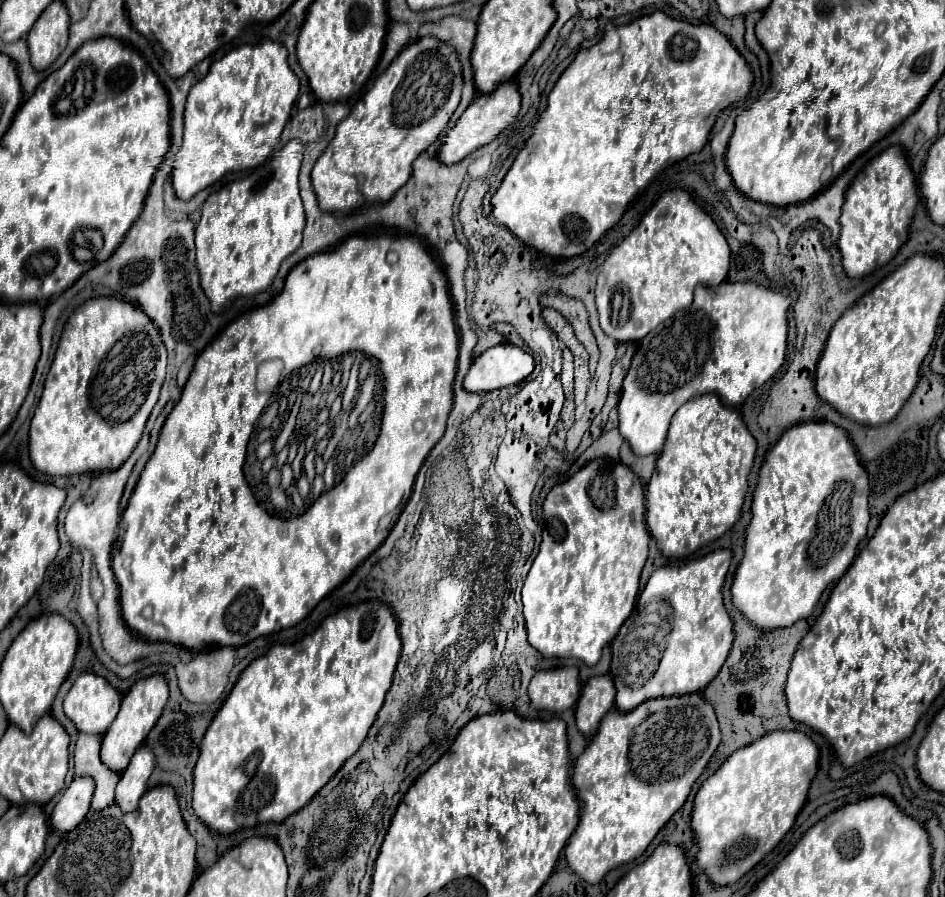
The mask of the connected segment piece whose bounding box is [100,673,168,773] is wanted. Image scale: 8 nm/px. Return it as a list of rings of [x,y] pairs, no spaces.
[[[158,673],[150,675],[146,679],[140,679],[138,683],[134,683],[130,687],[126,697],[122,699],[122,707],[120,707],[118,717],[114,719],[112,727],[102,737],[102,753],[100,753],[100,757],[102,757],[102,763],[108,769],[112,769],[116,773],[122,773],[128,767],[134,751],[144,743],[150,729],[160,719],[166,701],[168,701],[168,681]]]

